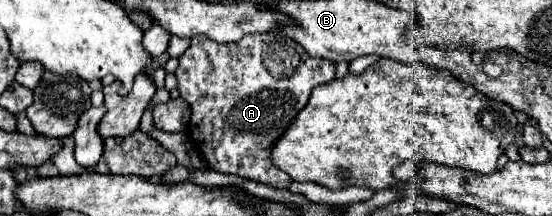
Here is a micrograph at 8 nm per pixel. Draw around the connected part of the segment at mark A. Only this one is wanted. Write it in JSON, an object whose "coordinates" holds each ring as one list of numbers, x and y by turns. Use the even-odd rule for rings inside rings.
{"coordinates":[[198,34,192,38,190,48,180,56,180,66,176,68,178,92,192,108,192,140,198,144,210,168,224,174,258,180,276,188,288,188,288,182,292,180,284,172,276,170,270,160,268,144,274,144,282,130,306,106,312,88,332,82,334,74,336,70,332,62,308,56,298,42,280,34,246,34,240,42,232,44,218,44,208,36]]}

